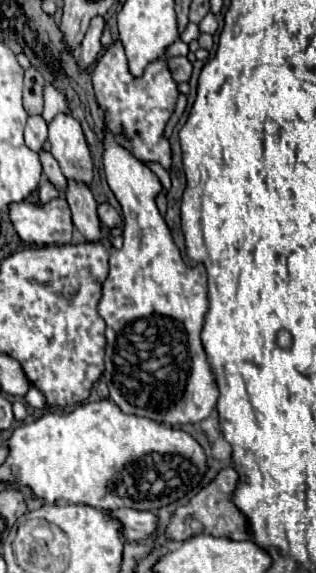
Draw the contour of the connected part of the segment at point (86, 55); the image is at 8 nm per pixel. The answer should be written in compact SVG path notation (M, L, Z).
M95 16L91 18L91 24L89 24L89 30L85 32L85 38L81 40L81 44L73 50L75 58L79 60L79 64L83 64L83 68L91 66L97 56L99 56L99 50L101 50L101 34L103 34L103 28L105 28L105 18L103 16Z

